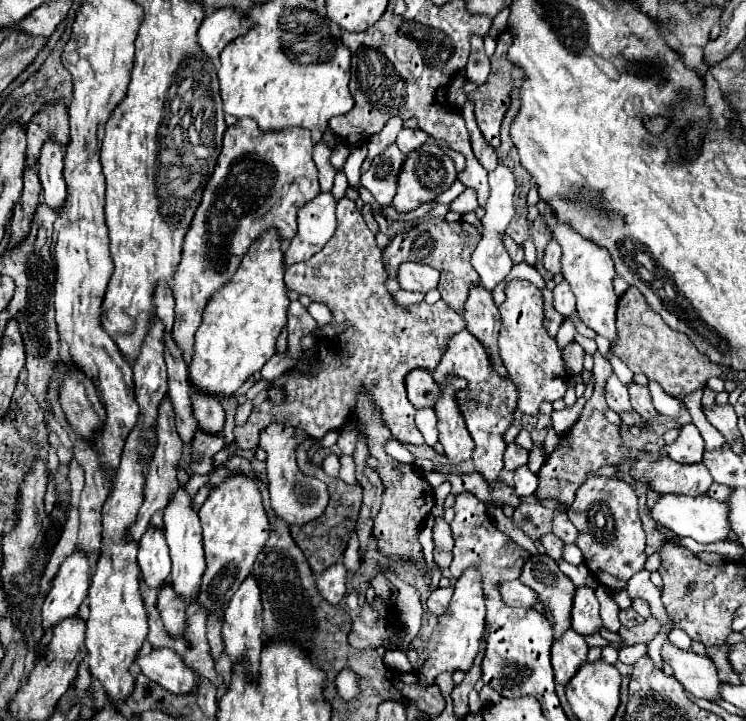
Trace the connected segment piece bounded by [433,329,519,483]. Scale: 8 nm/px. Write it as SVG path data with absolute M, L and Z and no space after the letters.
M467 329L449 337L447 349L445 349L437 369L433 369L433 379L437 385L447 383L451 377L461 377L467 381L467 387L459 389L455 393L455 399L457 399L459 411L465 419L465 425L475 441L475 451L473 451L475 469L491 483L499 477L499 473L503 469L503 453L507 447L503 437L505 437L505 431L513 423L513 413L517 409L517 399L519 399L519 387L513 383L513 379L509 375L503 377L493 369L487 349Z

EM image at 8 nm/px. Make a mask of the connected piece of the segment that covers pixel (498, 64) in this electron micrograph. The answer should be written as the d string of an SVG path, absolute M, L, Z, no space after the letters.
M503 31L497 37L497 49L491 55L491 75L483 87L477 87L469 101L475 103L475 117L477 125L483 133L483 137L489 141L489 145L499 147L499 127L501 119L509 107L509 85L511 83L511 71L513 65L507 59L507 51L511 47L511 35L509 31Z

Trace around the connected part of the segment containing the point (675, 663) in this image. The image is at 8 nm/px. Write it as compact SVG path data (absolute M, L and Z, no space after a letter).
M665 641L661 649L661 657L671 667L673 675L687 693L711 703L717 703L721 699L721 679L715 663L709 657L697 655L695 651L677 649L669 641Z

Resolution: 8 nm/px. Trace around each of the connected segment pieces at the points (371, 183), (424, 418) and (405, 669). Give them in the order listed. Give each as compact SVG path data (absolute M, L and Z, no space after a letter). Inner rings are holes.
M391 145L381 155L377 155L371 161L369 171L361 175L363 187L371 191L371 195L379 205L391 205L403 161L405 161L405 155L399 151L397 145Z
M419 409L417 411L417 425L419 425L419 431L425 437L425 443L433 447L437 443L437 417L435 417L435 411Z
M401 649L385 651L383 661L385 661L385 665L387 665L387 667L397 669L397 671L401 671L401 673L409 673L409 671L413 671L413 667L409 665L409 661L407 661L407 657L405 657L405 653L403 653Z

